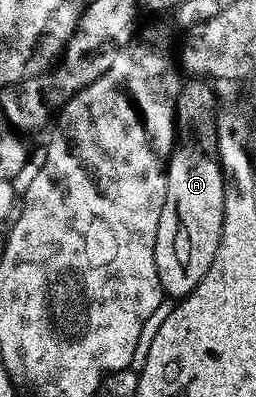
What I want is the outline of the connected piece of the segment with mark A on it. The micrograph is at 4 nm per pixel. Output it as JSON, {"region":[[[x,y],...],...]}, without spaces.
{"region":[[[189,80],[181,87],[178,102],[175,103],[176,140],[167,163],[165,205],[162,206],[157,228],[157,242],[154,244],[154,261],[157,263],[158,280],[164,293],[180,300],[192,292],[212,265],[213,256],[220,244],[224,220],[223,169],[219,162],[216,118],[217,100],[208,81]]]}

